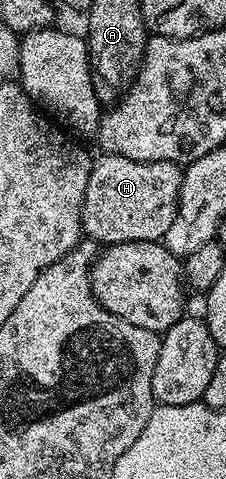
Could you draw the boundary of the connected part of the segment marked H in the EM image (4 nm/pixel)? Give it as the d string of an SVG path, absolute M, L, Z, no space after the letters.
M101 153L99 157L86 182L81 231L97 244L160 242L174 223L183 169L174 162L135 162L121 154Z

